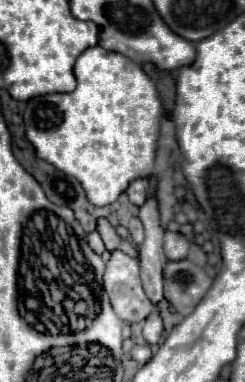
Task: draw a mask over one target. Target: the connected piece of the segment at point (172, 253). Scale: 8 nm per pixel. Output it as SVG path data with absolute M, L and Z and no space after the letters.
M167 231L167 233L165 233L163 249L165 249L165 255L167 255L169 261L181 261L181 259L187 257L189 241L187 241L185 237L181 237L179 233L171 233L171 231Z

